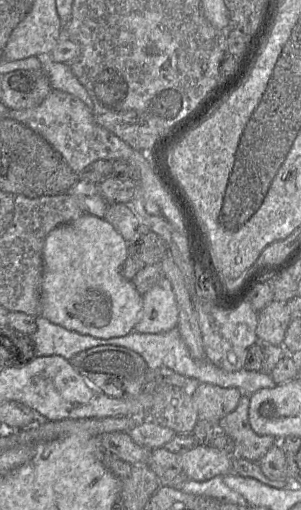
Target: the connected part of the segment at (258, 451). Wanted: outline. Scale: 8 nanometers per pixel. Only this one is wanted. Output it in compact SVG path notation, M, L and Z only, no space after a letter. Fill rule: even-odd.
M243 394L236 409L222 418L217 428L234 441L237 456L258 462L278 440L254 432L248 419L249 403L250 395Z

